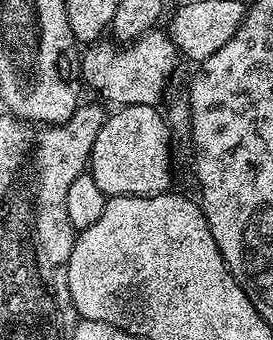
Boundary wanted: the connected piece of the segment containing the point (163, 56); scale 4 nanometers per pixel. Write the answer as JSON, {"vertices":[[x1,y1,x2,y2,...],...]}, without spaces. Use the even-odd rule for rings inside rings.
{"vertices":[[152,31,141,35,136,41,126,47,116,47,114,44,103,45,95,43,88,53,81,57,81,77,91,89,96,89,104,102,112,101,112,106,153,105,158,106,159,100,167,93,167,84,175,73,175,68,181,62,181,54,175,48,166,32]]}

